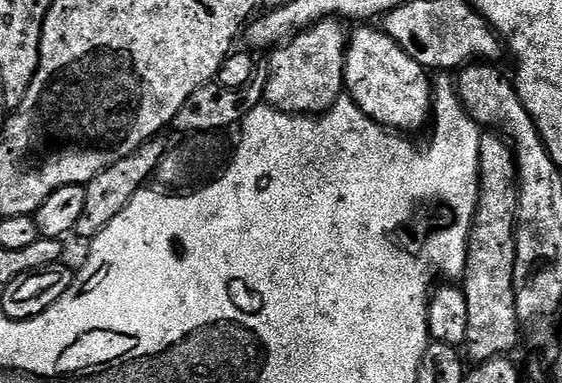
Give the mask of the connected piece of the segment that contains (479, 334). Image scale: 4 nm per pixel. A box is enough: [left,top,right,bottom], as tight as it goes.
[463,130,519,364]

